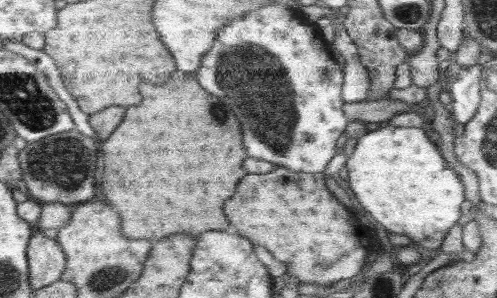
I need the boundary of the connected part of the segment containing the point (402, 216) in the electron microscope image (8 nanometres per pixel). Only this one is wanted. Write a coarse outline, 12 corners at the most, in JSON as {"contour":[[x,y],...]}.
{"contour":[[424,130],[357,139],[350,188],[382,232],[438,252],[461,178]]}

